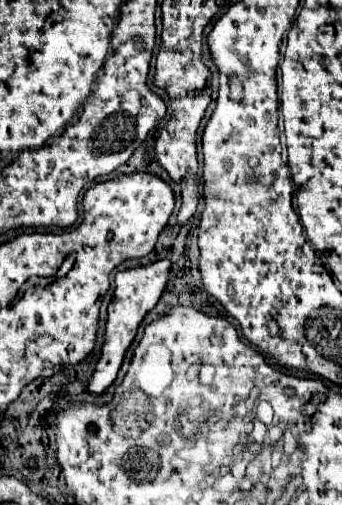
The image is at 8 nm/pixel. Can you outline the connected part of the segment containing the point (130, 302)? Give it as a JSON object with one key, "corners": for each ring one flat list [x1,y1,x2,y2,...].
{"corners":[[160,259,160,261,154,261,152,265,138,265,138,267,116,273,116,291,114,291,112,303,108,305,108,323,106,323,106,337,104,337,102,353,96,363,96,371,88,383,90,393,100,395,114,383,114,379,120,371,120,365,124,361,124,355,136,337,140,321,158,303,160,295,164,293,166,285,168,285,170,269,172,269,172,261]]}

